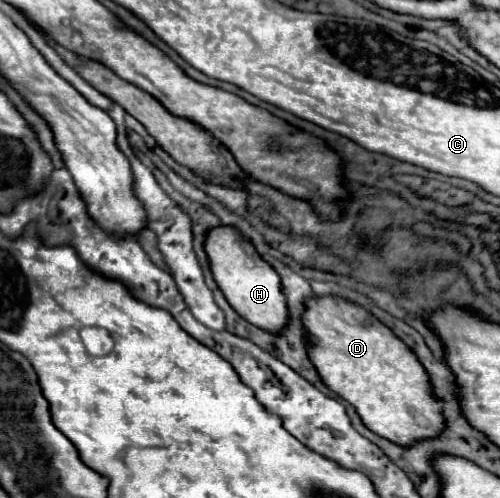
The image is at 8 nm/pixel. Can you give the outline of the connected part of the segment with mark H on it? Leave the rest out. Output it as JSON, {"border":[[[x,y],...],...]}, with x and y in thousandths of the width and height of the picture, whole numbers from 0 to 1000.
{"border":[[[428,458],[412,478],[412,510],[436,578],[448,586],[456,610],[500,651],[528,659],[532,667],[556,667],[576,651],[576,606],[564,586],[564,566],[552,542],[520,518],[508,494],[472,458]]]}

